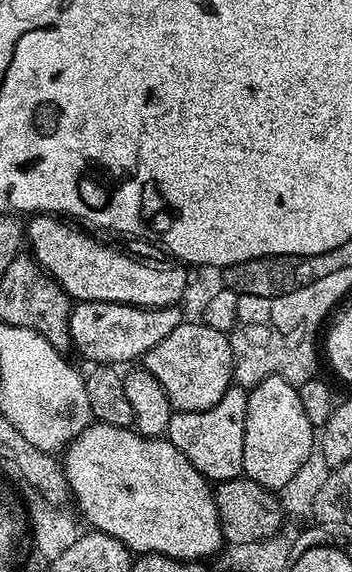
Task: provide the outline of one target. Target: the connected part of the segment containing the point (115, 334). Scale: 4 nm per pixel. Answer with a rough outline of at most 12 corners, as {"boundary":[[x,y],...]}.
{"boundary":[[76,302],[71,347],[91,365],[147,355],[178,306]]}

